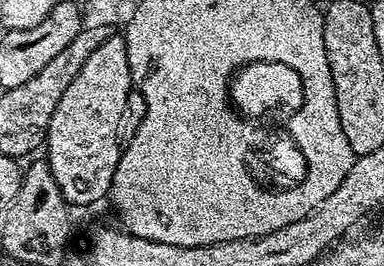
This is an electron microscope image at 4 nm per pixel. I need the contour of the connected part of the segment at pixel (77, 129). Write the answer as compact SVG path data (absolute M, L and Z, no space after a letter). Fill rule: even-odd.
M114 35L105 39L105 43L82 64L47 127L45 160L68 205L95 205L110 194L121 152L119 124L127 113L131 93L133 97L125 39L122 35Z

